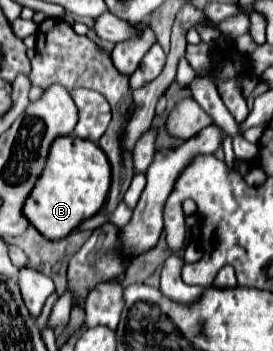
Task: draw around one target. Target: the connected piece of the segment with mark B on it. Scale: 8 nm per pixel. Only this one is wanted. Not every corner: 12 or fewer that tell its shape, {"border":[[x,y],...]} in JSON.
{"border":[[56,137],[22,213],[48,239],[96,215],[110,163],[96,143]]}

